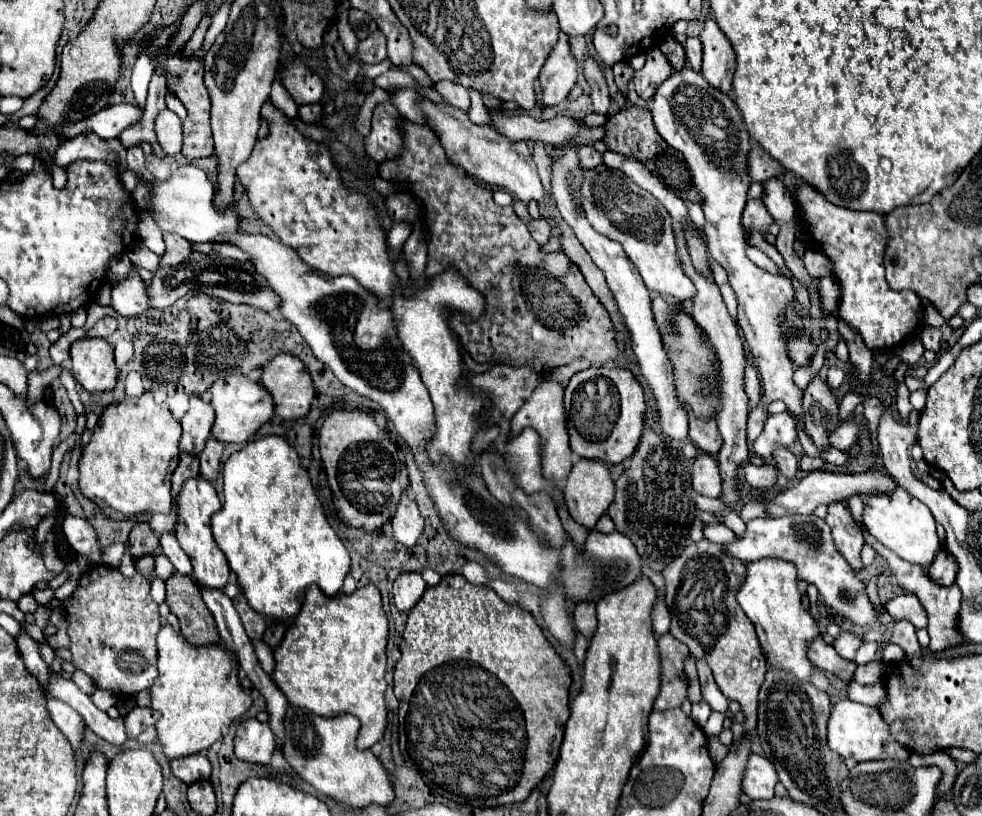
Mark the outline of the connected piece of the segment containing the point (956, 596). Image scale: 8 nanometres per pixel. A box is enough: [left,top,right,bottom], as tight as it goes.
[863,527,963,652]

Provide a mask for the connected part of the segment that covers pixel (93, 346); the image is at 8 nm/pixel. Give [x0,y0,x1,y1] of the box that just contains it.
[71,338,117,392]

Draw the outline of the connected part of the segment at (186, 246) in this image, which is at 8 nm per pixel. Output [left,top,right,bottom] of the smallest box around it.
[159,234,193,268]

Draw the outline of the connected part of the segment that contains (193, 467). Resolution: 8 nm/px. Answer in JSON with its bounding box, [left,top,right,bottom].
[171,454,199,498]

